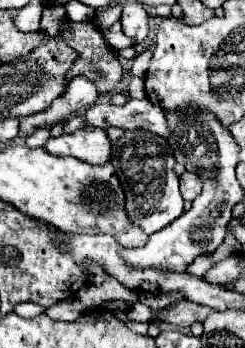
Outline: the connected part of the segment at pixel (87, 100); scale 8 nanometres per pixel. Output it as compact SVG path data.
M75 76L69 82L67 92L59 100L55 100L55 104L47 108L47 112L39 112L35 116L27 116L21 120L19 134L31 134L33 128L51 128L53 124L63 122L67 114L79 114L85 108L93 106L97 96L99 92L93 80L89 80L87 76Z

